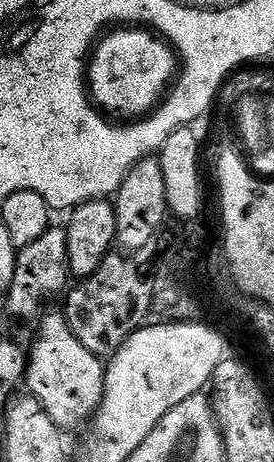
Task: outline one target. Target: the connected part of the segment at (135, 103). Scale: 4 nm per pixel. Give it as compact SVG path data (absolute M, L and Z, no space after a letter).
M116 28L105 33L91 51L86 82L95 105L105 115L139 120L164 101L177 74L178 55L163 38L147 28Z

